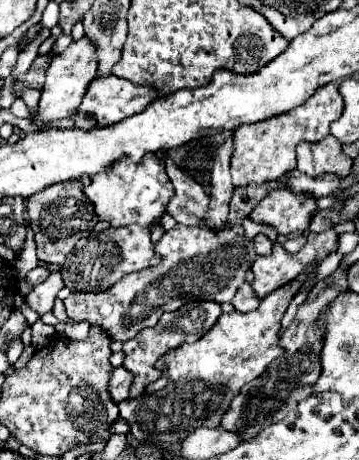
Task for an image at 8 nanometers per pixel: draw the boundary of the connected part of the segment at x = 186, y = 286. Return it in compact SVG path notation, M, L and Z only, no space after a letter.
M177 225L157 241L155 253L161 257L159 265L126 275L111 289L72 292L63 301L67 317L101 327L111 341L127 341L141 329L153 327L163 311L177 311L189 301L231 301L257 257L253 241L245 241L243 227L231 229L229 225L223 231Z

